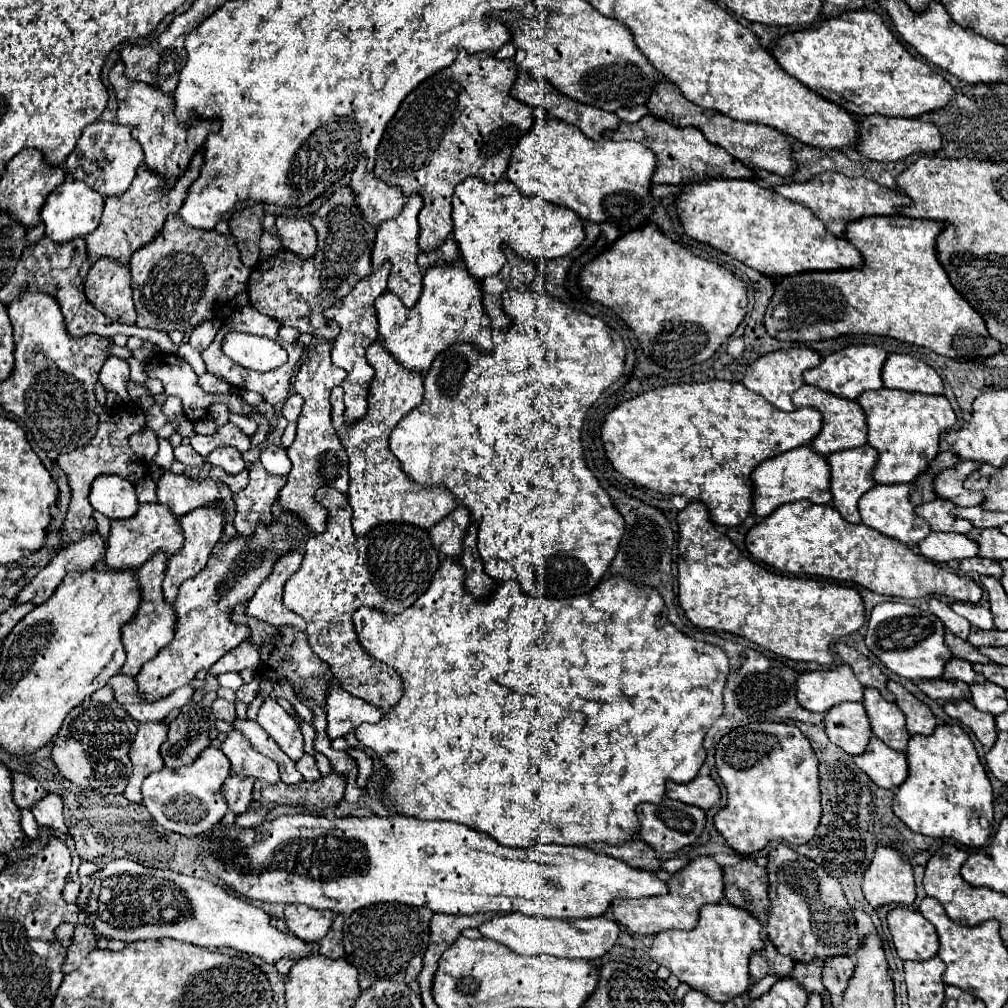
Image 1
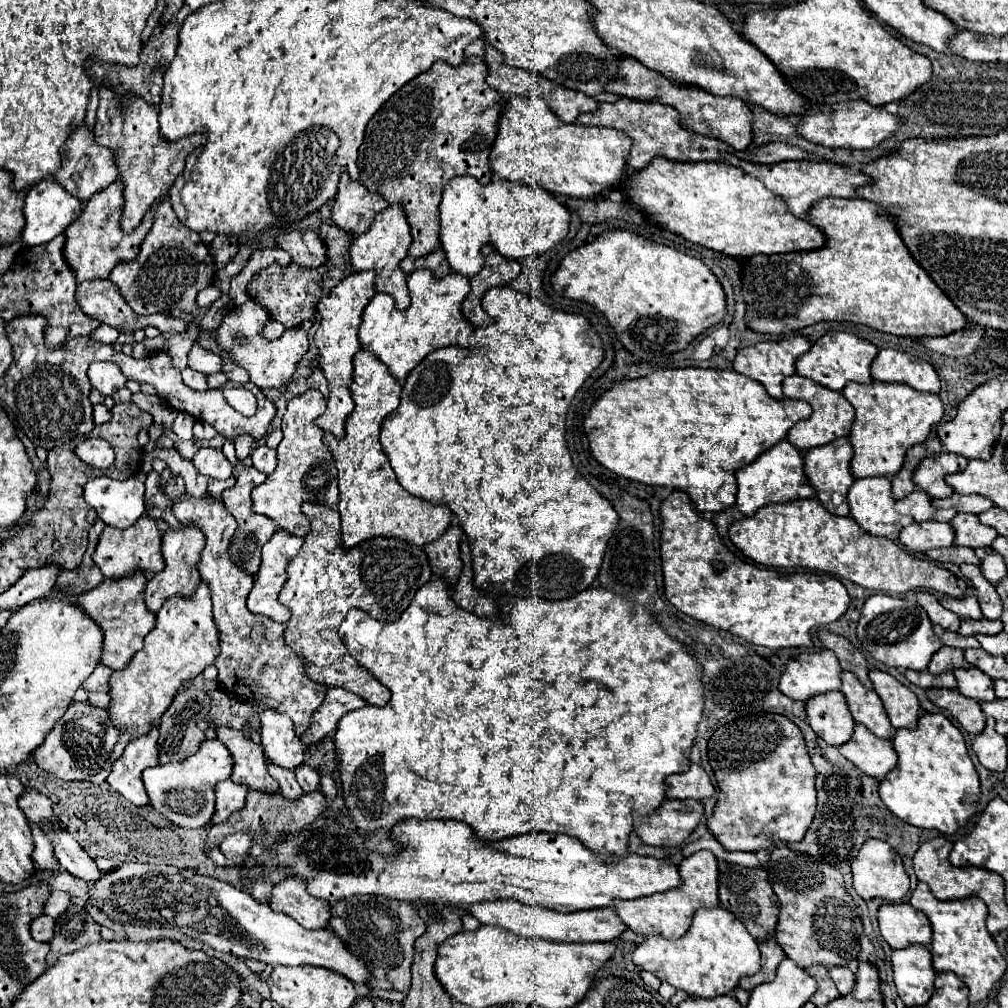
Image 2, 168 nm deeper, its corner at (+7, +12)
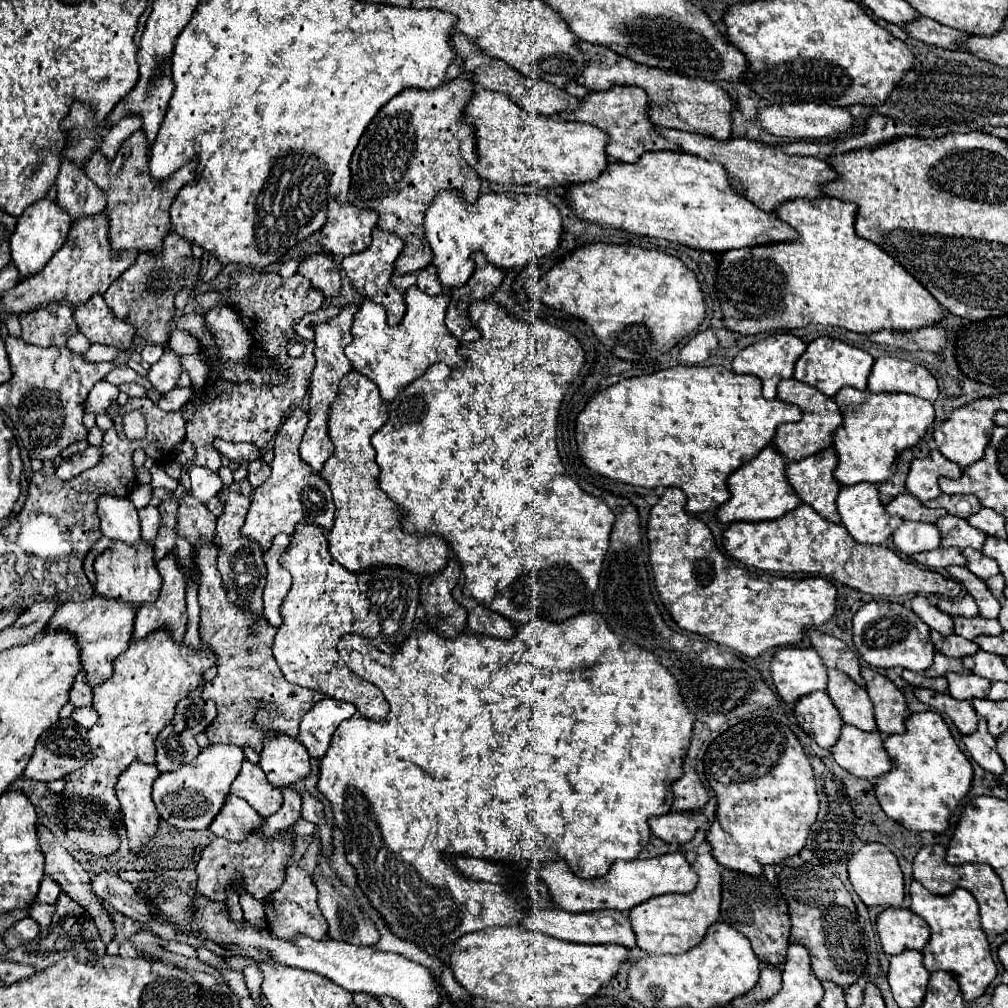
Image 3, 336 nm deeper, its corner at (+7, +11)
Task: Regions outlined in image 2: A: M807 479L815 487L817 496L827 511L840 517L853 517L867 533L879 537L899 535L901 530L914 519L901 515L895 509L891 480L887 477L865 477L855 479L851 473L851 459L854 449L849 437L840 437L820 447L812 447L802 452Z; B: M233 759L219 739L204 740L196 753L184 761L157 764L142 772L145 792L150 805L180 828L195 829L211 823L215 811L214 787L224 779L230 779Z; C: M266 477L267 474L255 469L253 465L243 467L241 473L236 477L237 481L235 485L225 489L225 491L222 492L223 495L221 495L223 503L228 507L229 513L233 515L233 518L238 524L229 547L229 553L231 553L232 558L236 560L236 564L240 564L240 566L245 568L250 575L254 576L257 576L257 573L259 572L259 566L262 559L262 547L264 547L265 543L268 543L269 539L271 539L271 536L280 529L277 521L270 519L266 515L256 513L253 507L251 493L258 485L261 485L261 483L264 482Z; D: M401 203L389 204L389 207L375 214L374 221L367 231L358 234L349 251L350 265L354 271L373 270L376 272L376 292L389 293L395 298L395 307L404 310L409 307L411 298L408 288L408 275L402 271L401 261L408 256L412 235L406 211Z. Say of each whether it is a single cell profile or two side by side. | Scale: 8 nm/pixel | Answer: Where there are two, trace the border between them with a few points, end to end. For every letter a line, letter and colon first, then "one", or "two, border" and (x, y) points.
A: two, border (855, 479), (846, 492), (850, 515)
B: one
C: one
D: one

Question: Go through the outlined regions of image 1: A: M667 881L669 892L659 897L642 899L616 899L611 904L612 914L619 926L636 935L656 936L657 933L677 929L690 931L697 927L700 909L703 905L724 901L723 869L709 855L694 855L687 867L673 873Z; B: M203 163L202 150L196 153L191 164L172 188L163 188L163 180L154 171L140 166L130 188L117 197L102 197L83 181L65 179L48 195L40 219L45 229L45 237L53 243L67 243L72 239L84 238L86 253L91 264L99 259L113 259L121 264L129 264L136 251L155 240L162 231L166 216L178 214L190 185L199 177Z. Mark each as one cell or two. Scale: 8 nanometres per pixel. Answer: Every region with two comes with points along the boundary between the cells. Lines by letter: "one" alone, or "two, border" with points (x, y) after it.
A: one
B: two, border (105, 198), (98, 225), (84, 238)

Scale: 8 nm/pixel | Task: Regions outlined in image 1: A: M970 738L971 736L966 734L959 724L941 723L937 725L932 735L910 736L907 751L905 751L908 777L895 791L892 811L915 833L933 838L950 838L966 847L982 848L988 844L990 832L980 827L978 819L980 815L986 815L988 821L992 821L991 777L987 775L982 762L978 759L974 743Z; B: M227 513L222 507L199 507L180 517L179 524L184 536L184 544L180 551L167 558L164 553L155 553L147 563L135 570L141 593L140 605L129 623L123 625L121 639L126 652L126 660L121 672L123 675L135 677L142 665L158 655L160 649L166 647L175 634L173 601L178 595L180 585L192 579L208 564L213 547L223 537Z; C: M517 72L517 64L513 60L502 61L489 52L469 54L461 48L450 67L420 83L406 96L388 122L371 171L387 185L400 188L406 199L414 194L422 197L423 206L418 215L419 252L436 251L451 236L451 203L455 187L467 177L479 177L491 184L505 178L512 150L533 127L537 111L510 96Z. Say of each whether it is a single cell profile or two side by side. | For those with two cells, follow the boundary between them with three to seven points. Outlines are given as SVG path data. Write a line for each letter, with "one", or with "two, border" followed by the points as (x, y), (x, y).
A: one
B: two, border (168, 558), (161, 582), (161, 589), (163, 598), (172, 604)
C: one

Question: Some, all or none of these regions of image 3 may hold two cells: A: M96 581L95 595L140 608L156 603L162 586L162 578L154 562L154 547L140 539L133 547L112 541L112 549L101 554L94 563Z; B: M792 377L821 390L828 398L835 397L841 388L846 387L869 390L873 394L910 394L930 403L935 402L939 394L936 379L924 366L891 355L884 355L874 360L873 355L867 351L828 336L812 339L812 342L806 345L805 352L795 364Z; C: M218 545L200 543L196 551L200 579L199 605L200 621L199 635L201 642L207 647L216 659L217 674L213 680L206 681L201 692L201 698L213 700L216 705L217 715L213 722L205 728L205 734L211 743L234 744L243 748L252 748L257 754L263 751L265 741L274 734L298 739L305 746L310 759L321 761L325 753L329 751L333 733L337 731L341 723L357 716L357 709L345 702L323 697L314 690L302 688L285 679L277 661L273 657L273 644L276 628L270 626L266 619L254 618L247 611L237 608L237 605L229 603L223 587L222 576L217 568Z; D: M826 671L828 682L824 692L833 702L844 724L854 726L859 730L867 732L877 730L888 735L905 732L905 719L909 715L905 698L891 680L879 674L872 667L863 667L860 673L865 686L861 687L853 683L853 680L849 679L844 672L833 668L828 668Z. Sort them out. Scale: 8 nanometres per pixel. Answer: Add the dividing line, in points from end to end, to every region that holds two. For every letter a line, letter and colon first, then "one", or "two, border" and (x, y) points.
A: one
B: two, border (874, 360), (867, 376), (866, 389)
C: two, border (323, 697), (302, 716), (297, 734), (298, 738)
D: two, border (864, 686), (872, 704), (873, 719), (877, 729)

